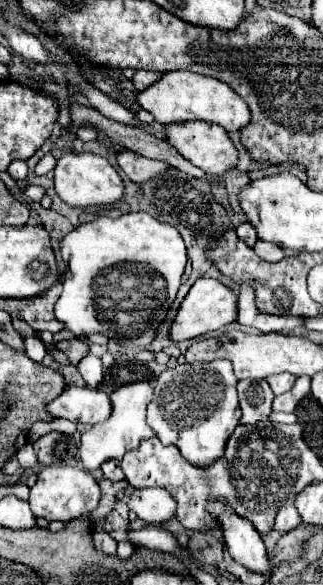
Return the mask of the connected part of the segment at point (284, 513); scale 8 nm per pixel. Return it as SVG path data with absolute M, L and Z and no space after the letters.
M285 506L285 508L281 508L279 514L277 514L273 530L285 534L285 532L297 528L299 524L301 524L301 516L299 516L299 512L295 510L295 506Z

